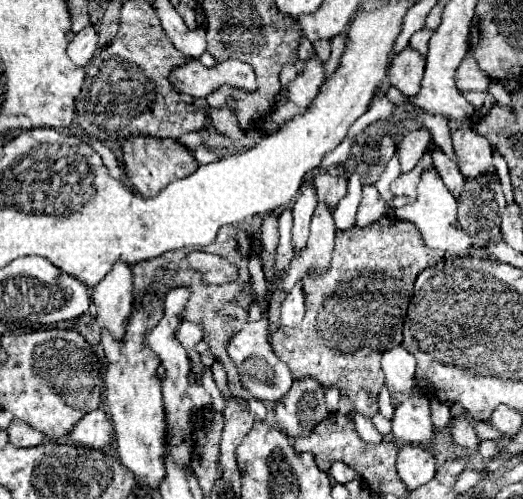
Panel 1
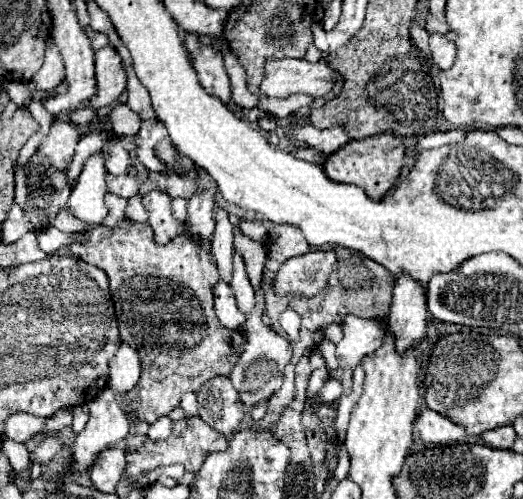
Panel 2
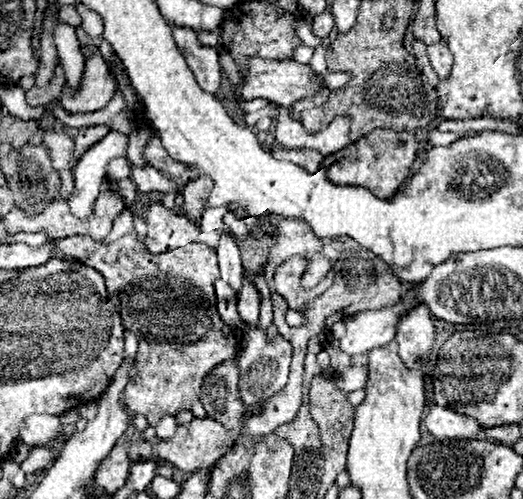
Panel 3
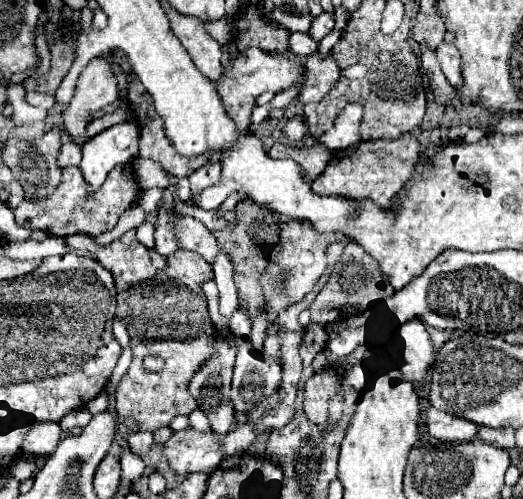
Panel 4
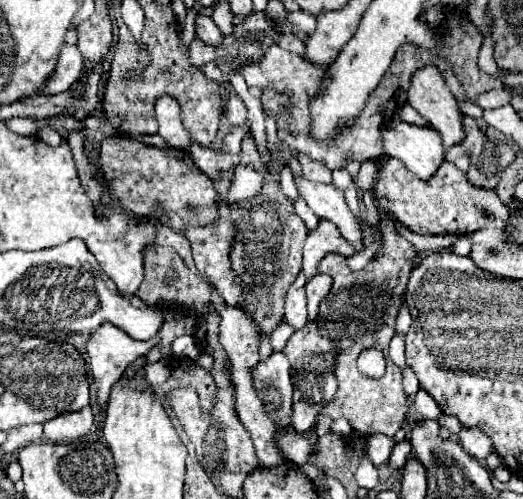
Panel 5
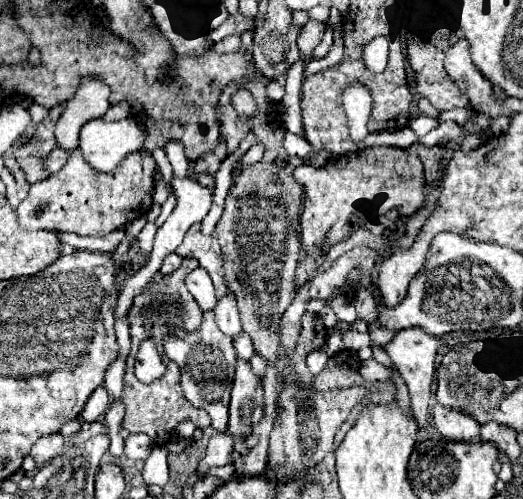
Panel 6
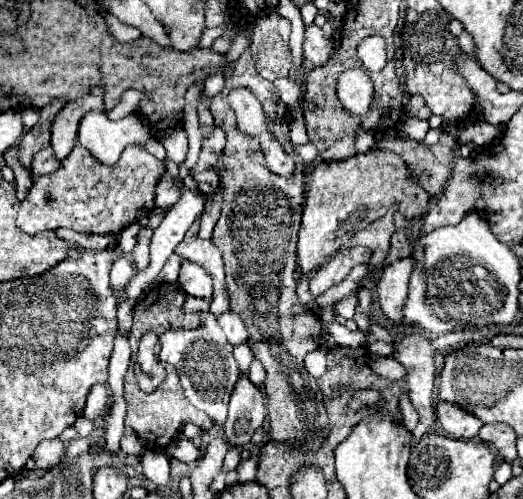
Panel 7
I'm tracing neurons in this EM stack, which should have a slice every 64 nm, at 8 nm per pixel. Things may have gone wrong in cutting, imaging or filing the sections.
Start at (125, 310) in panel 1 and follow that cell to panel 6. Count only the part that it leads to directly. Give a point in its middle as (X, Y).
(413, 352)

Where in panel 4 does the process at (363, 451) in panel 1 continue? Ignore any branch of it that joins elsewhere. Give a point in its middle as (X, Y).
(189, 452)

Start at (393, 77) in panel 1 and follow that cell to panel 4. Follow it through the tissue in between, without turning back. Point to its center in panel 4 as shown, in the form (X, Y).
(97, 89)

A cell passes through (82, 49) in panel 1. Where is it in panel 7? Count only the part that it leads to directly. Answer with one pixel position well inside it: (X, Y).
(495, 109)

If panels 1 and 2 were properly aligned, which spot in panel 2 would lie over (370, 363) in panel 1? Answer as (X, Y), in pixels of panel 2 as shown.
(152, 363)

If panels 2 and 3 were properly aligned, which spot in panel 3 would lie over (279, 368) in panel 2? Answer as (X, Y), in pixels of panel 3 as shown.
(284, 364)

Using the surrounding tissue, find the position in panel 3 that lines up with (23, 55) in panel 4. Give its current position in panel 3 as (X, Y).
(18, 59)

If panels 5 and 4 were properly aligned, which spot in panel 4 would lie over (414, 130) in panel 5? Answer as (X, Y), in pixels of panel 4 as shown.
(108, 130)

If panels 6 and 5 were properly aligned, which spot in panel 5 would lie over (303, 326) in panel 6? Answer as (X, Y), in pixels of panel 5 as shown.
(219, 326)

